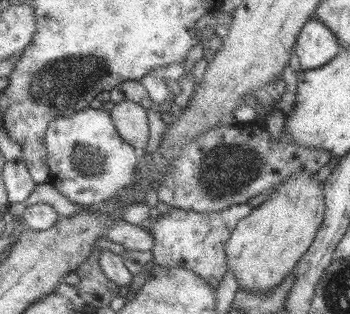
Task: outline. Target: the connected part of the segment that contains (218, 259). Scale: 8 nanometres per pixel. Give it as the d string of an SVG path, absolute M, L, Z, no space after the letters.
M246 204L232 205L218 212L199 214L192 210L170 207L164 215L154 222L147 219L142 228L151 237L149 252L152 262L162 268L185 268L194 271L205 280L213 290L226 271L224 244L237 222L247 216L252 208Z

